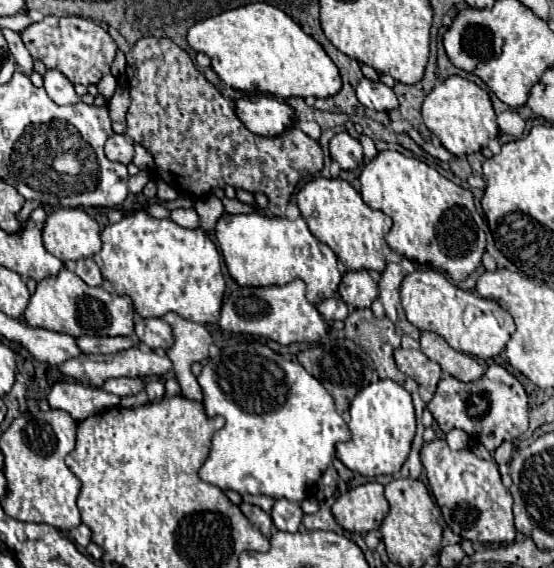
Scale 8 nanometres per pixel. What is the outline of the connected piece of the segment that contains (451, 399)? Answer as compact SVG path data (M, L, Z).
M489 364L485 374L475 382L461 382L445 374L427 408L443 432L461 428L471 440L483 444L489 452L493 452L501 442L515 442L529 428L527 394L519 380L499 364Z

